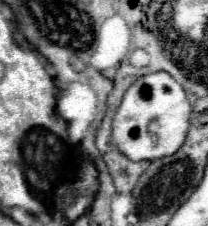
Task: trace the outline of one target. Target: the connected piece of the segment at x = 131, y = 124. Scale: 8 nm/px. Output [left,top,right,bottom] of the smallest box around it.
[112,72,192,160]

